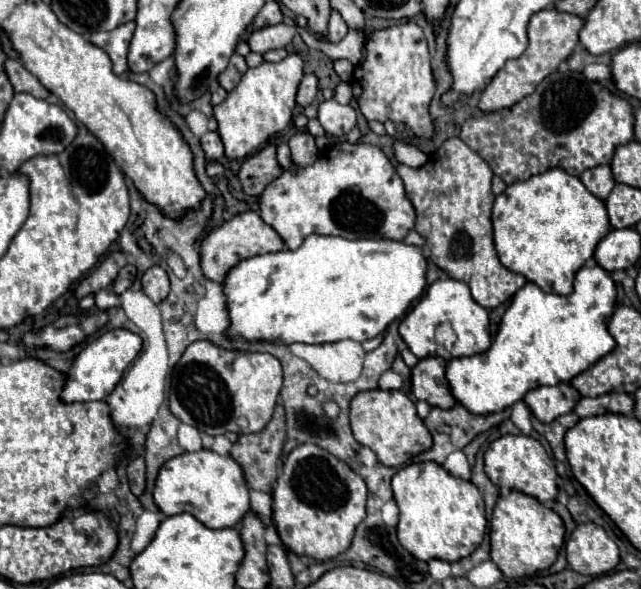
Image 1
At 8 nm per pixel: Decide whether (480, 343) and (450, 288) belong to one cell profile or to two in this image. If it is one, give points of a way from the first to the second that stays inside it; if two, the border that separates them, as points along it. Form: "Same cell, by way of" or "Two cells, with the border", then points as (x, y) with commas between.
Same cell, by way of (479, 335), (443, 304)

